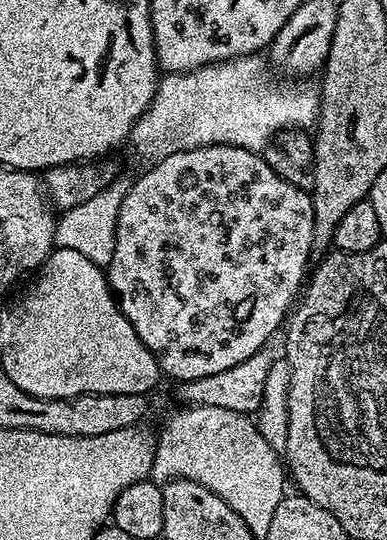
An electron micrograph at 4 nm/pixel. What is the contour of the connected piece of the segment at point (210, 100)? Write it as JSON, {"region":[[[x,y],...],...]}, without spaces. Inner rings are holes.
{"region":[[[257,54],[245,55],[239,59],[229,59],[223,63],[213,63],[195,71],[165,74],[158,83],[157,91],[144,113],[146,139],[138,143],[138,151],[143,164],[159,163],[172,153],[184,152],[197,147],[212,145],[236,145],[240,149],[261,152],[275,134],[283,129],[306,129],[318,118],[319,92],[310,87],[297,91],[286,83],[274,80],[275,72],[266,72],[268,63]]]}

